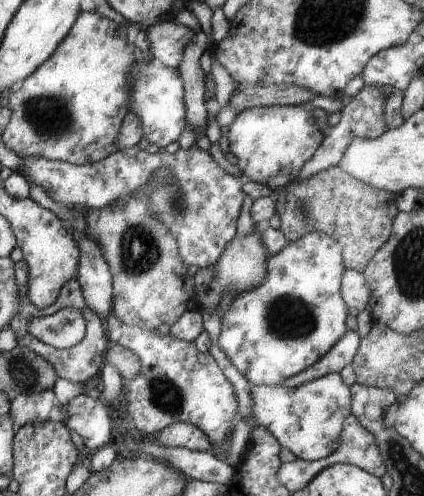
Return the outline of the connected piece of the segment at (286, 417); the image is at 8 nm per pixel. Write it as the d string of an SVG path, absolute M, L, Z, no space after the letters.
M340 373L327 374L319 379L311 380L306 384L297 387L283 387L281 384L276 386L270 385L255 385L252 391L252 398L255 399L253 406L253 420L245 421L238 418L235 422L234 434L231 438L231 453L226 459L226 464L231 467L236 467L242 462L242 451L250 444L252 428L258 425L265 426L277 439L281 446L288 448L292 454L295 454L298 459L307 461L315 461L326 458L329 454L335 452L342 445L342 432L346 425L346 420L350 417L350 390L344 384L344 380L340 378Z

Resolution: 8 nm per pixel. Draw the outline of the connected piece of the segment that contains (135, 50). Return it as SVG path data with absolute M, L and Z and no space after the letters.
M96 10L80 13L51 57L23 82L19 90L7 94L5 104L12 114L1 132L4 146L20 157L69 162L74 165L102 161L120 150L118 136L127 113L130 112L133 66L152 61L148 25L118 23Z

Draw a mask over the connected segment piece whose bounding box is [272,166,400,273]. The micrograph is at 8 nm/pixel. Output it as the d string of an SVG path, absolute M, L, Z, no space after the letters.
M338 166L330 167L309 179L288 183L272 194L279 206L280 229L290 243L312 231L327 234L343 246L346 267L361 273L391 238L393 224L400 211L395 196L387 190L363 183Z

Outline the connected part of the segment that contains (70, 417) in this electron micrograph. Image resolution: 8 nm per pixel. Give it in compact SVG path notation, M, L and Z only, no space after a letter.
M86 394L76 395L57 410L55 416L82 436L90 453L102 449L112 440L112 420L102 397L94 400Z

